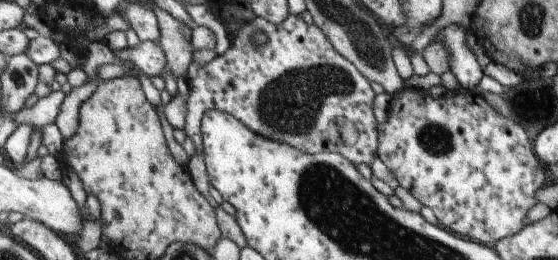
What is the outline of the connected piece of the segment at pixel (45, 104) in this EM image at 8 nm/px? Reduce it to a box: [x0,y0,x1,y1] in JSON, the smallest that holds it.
[17,91,66,128]

